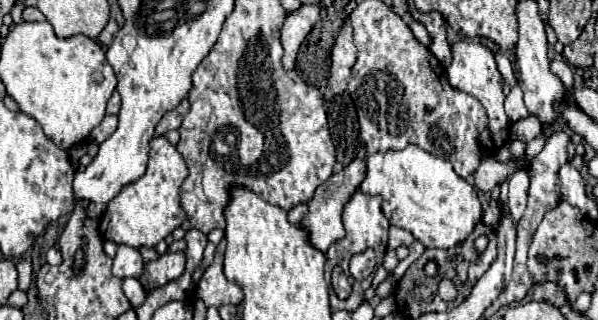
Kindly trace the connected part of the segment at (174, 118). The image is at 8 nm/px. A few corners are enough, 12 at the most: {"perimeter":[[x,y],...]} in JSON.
{"perimeter":[[189,100],[161,118],[155,134],[163,136],[167,130],[177,130],[183,116],[189,112]]}

